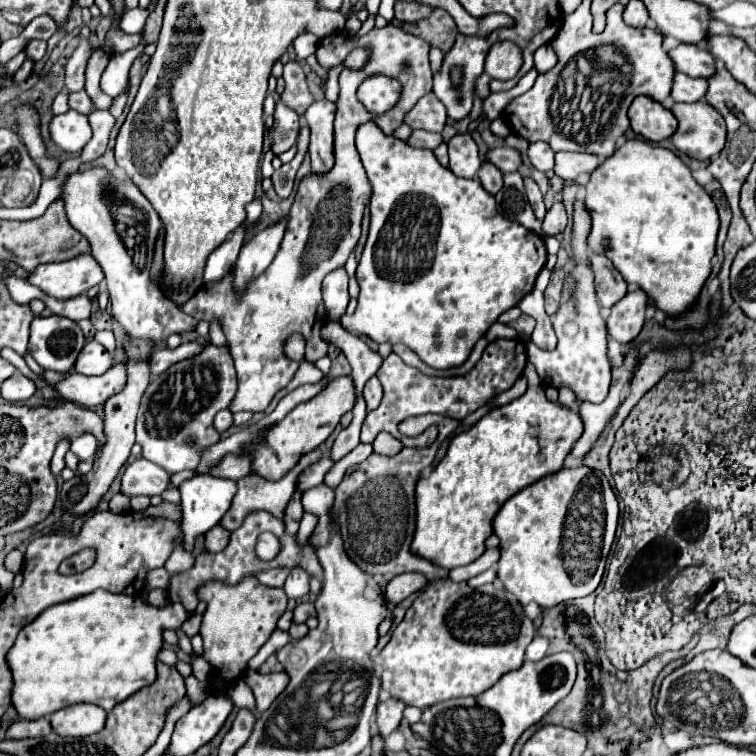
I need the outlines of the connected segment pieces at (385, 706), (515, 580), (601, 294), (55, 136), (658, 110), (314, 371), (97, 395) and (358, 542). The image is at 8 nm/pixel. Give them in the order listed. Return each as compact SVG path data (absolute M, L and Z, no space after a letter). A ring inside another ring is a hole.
M389 698L381 704L377 704L377 726L379 726L379 734L383 738L387 738L391 732L395 732L399 728L399 722L403 718L403 708L405 704Z
M587 466L561 468L559 472L549 474L539 482L533 482L531 486L509 498L495 516L493 530L501 540L501 560L497 568L497 578L503 582L505 590L511 592L521 604L537 602L541 608L547 608L559 602L587 596L601 582L605 560L615 538L617 520L617 498L607 478L599 470Z
M591 256L591 270L595 274L595 290L603 310L609 310L615 302L619 302L627 292L627 282L615 270L615 266L605 256Z
M75 110L53 116L49 122L49 134L51 134L51 140L55 142L55 146L69 154L81 152L87 146L87 142L91 140L87 116L75 112Z
M637 96L631 102L629 120L633 132L651 142L665 140L677 130L677 118L673 112L647 96Z
M301 360L301 362L299 362L299 370L295 372L293 380L287 384L287 388L283 388L281 392L277 392L277 396L273 398L273 402L267 406L265 414L271 414L271 412L275 410L275 406L277 406L277 402L279 402L285 394L289 394L291 390L295 390L295 388L299 388L299 386L303 386L303 384L315 384L315 382L319 382L319 378L321 378L321 370L319 370L313 362Z
M127 362L115 364L101 376L83 376L71 372L65 380L57 384L57 390L63 398L77 402L79 406L93 408L107 402L111 394L117 394L127 384Z
M439 440L425 448L403 448L395 456L383 456L373 452L367 460L353 466L349 476L335 488L335 514L343 530L347 554L367 574L403 574L421 572L429 582L447 576L447 570L433 566L431 562L417 558L409 552L411 536L415 530L415 482L419 474L433 464L439 450Z

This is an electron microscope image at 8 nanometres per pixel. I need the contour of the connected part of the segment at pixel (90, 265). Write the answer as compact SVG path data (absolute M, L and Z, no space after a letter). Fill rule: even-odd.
M91 254L59 264L41 264L27 274L25 282L53 298L75 298L103 280L103 270Z

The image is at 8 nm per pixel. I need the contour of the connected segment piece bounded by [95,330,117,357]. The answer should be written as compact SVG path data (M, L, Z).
M101 330L101 332L97 332L97 334L95 334L95 340L97 340L97 342L101 342L107 350L111 350L111 355L114 357L117 342L115 334L113 334L111 330Z

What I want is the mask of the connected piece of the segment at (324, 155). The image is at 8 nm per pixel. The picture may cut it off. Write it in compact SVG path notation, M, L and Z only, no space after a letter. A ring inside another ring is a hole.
M329 100L313 102L303 114L303 122L311 130L309 156L313 172L327 172L333 166L333 116L335 104Z

